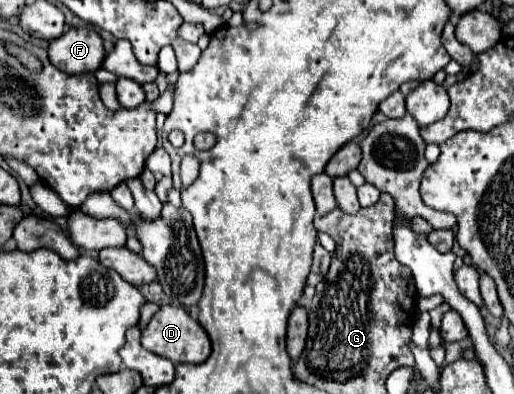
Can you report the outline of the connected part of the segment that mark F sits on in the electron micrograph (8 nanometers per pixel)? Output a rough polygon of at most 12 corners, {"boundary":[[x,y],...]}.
{"boundary":[[70,28],[48,46],[50,62],[66,74],[96,72],[102,38]]}

